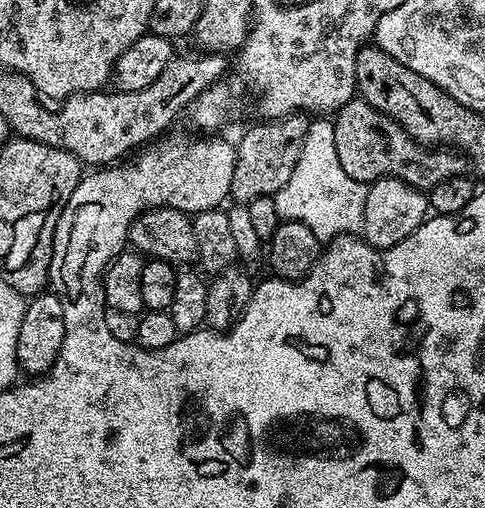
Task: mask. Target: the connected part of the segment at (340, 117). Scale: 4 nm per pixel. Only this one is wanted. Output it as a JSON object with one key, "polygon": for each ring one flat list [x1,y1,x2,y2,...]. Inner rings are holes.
{"polygon":[[360,98,348,100,343,107,337,109,332,122,339,163,356,180,372,182,381,176,394,176,411,186,428,190,439,186,439,182,447,178,466,175,467,160,462,153,415,142,411,134,399,126,399,122,375,110,375,106]]}

